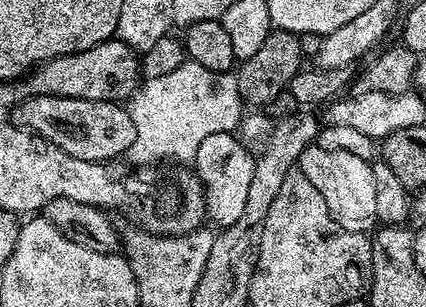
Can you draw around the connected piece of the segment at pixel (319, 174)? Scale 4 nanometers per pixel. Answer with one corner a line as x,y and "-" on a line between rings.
316,142
303,150
299,170
315,185
315,190
323,194
327,210
331,210
333,221
343,230
372,233
378,227
375,210
375,174
370,161
356,154
346,154
343,150
323,150

